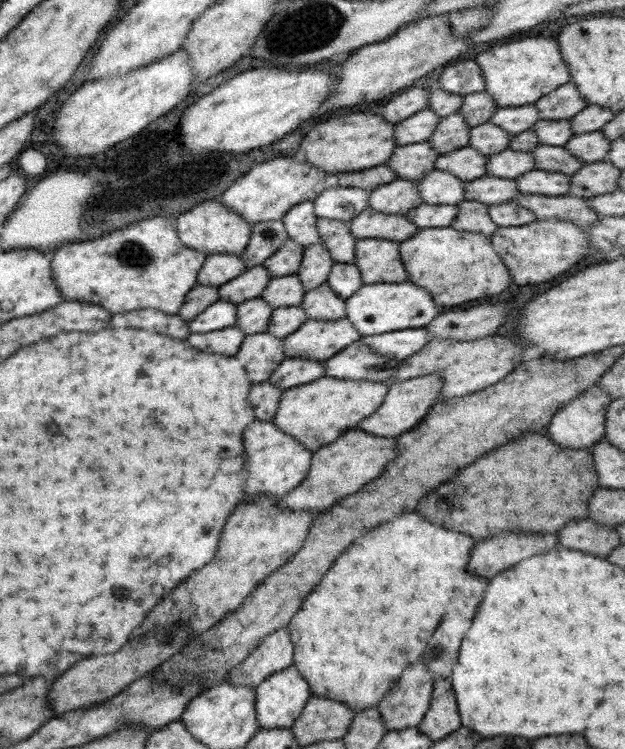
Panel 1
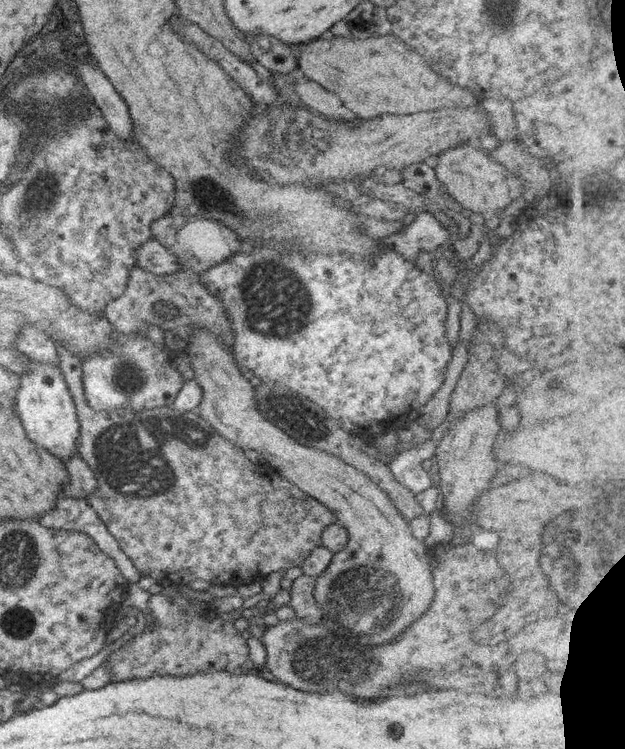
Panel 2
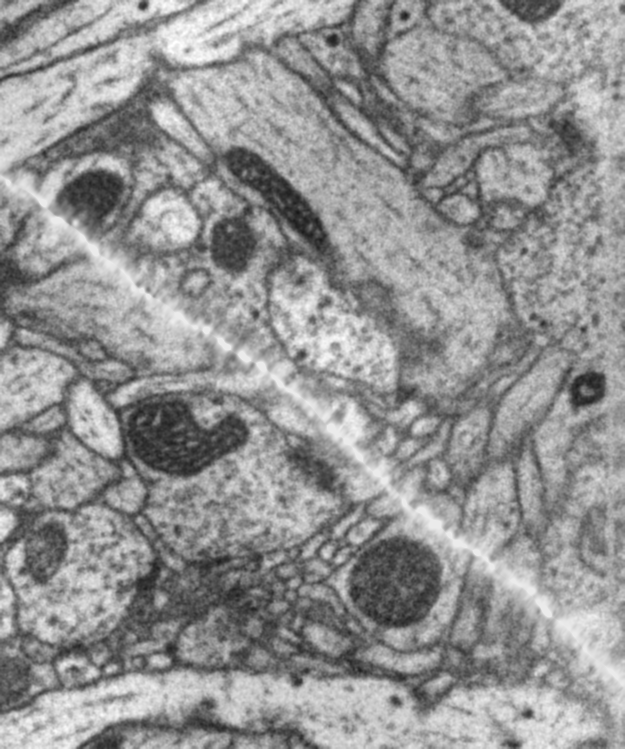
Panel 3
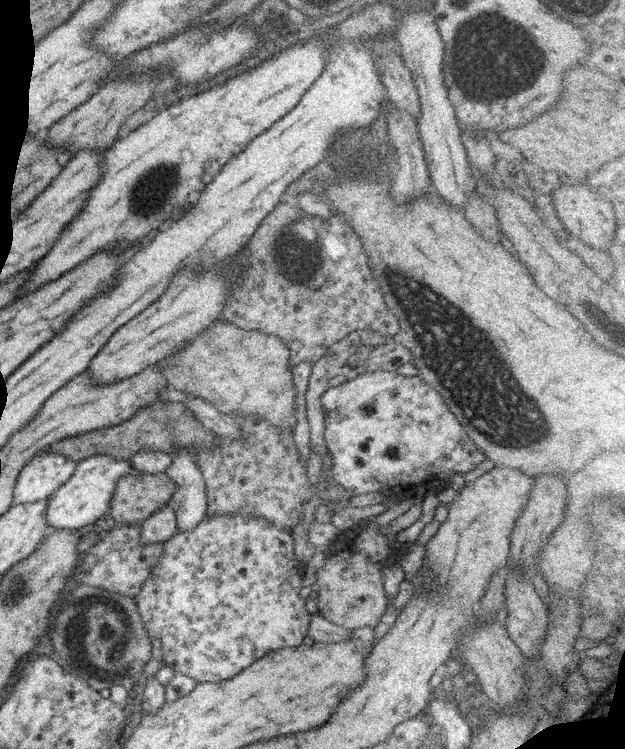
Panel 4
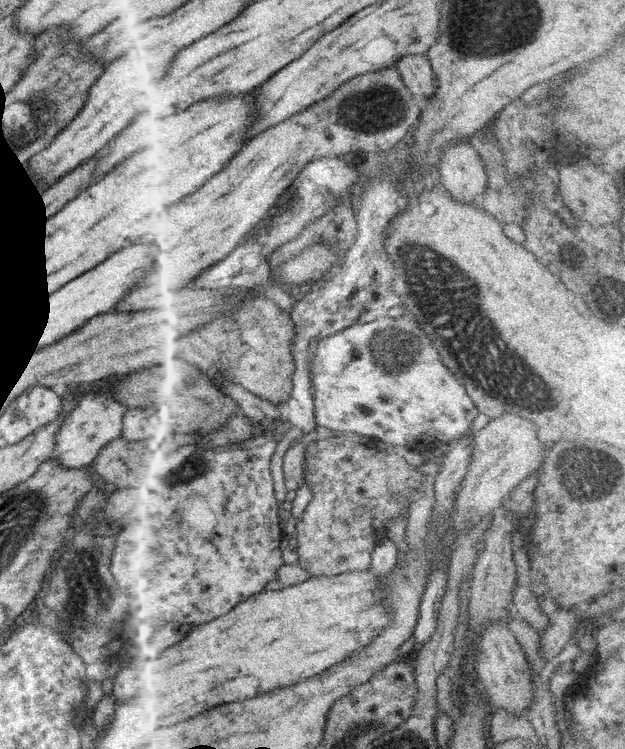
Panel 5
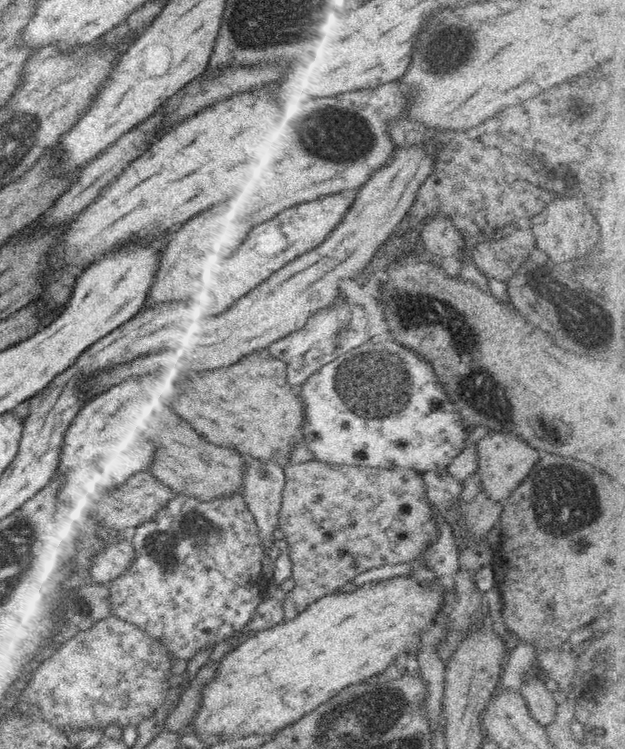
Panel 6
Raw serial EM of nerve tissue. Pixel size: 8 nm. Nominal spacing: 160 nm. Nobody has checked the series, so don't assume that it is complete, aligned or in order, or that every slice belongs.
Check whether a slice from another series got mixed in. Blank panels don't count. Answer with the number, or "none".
1

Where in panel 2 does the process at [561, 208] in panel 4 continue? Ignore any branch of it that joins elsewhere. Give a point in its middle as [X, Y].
[477, 184]

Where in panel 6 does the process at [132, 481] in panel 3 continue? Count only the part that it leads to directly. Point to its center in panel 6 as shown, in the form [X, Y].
[113, 562]

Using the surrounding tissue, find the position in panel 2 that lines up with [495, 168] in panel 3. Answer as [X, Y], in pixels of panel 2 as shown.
[463, 190]

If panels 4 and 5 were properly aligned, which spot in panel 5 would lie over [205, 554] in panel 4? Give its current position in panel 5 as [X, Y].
[183, 502]

